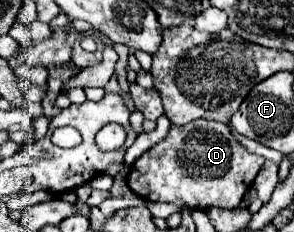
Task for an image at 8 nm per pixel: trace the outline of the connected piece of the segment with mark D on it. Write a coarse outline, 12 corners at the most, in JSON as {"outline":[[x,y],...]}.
{"outline":[[195,120],[135,160],[149,202],[237,208],[265,158]]}

